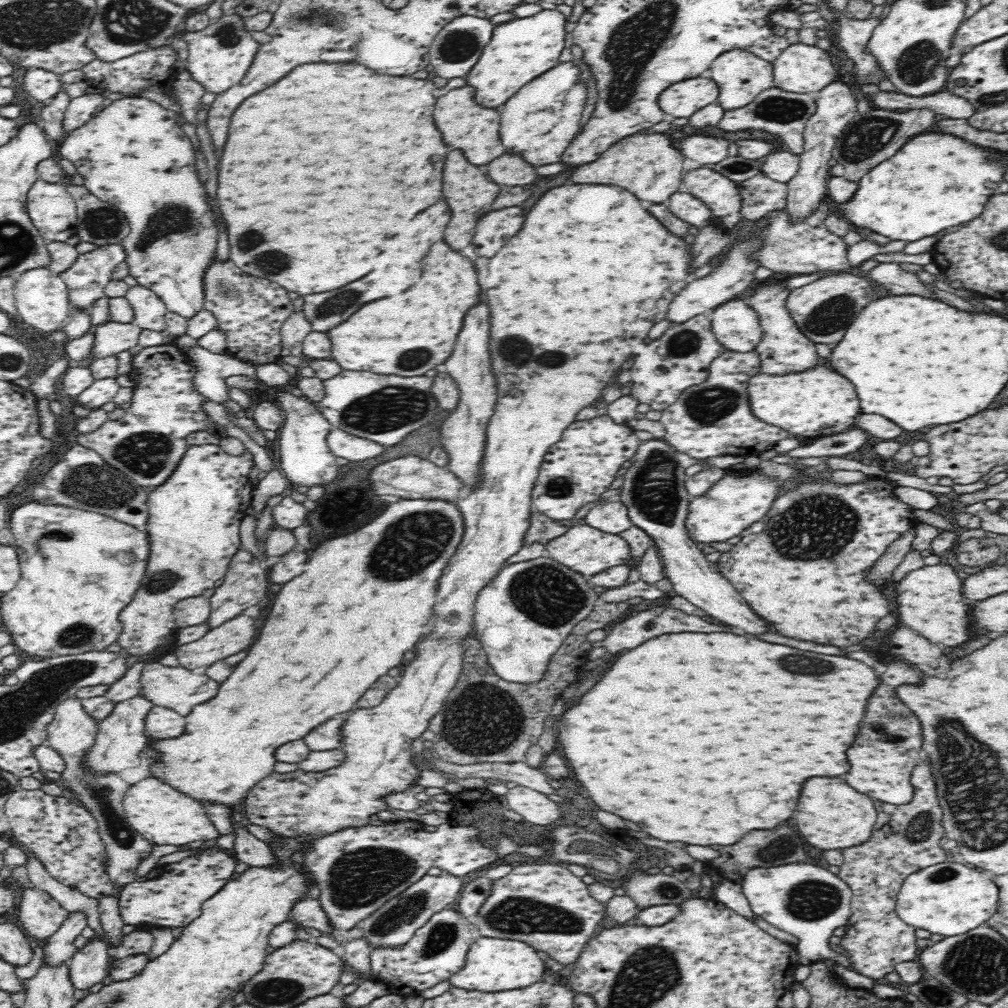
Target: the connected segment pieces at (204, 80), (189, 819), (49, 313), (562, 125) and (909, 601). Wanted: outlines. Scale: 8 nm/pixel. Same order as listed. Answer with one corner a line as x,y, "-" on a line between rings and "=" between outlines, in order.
231,11
212,21
205,30
194,33
180,32
179,36
188,44
187,70
208,92
220,94
237,85
246,76
253,63
261,44
246,30
246,20
244,16
=
154,776
145,777
136,784
130,785
130,788
126,791
121,801
124,815
126,815
126,821
144,838
151,840
153,845
170,844
182,846
188,845
190,842
196,842
196,840
204,840
207,844
212,844
221,835
200,802
196,802
194,798
188,798
186,794
174,790
172,786
168,786
167,782
162,782
=
40,267
26,270
16,278
14,287
15,305
17,318
22,324
42,332
54,332
62,328
72,314
67,284
62,280
61,275
56,274
52,269
=
572,61
560,62
554,70
534,78
534,82
518,90
510,102
506,100
497,108
501,113
500,138
506,152
520,154
532,166
560,162
560,156
580,132
580,114
586,106
586,94
586,84
580,80
580,68
=
938,563
924,565
909,571
895,584
896,612
902,624
918,630
934,644
958,646
972,638
970,634
970,606
962,600
962,579
950,565

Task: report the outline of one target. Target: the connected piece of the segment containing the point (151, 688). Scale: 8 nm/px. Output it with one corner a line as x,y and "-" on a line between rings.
146,662
140,677
140,695
153,705
172,709
187,717
196,705
208,702
218,694
220,683
217,683
201,671
186,670
182,667
168,667
159,662

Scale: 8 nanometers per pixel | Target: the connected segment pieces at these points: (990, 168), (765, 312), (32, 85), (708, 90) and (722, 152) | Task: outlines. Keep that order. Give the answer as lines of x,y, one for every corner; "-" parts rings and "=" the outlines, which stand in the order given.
918,134
910,138
890,160
878,164
860,182
854,200
846,204
833,203
832,210
839,211
855,226
870,228
892,240
916,242
920,238
938,234
950,226
964,224
982,214
990,194
1005,181
1006,159
998,157
998,151
979,146
952,134
=
784,279
779,283
771,282
758,286
751,296
742,297
743,301
758,313
759,323
763,328
762,340
755,348
761,358
762,373
784,375
790,372
803,372
816,366
820,360
814,347
816,343
800,330
786,306
791,290
=
42,67
28,68
23,79
22,88
40,102
53,98
64,87
59,74
54,71
42,70
=
709,75
677,82
663,90
660,106
669,118
691,117
700,108
717,102
720,89
=
689,130
682,141
682,154
704,166
714,166
728,158
729,141
723,137
702,135

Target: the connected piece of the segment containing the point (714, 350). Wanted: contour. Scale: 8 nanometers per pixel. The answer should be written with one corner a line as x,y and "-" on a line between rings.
699,314
682,324
672,325
660,338
649,344
640,342
634,349
632,364
631,396
640,403
648,404
651,410
664,410
675,404
684,390
702,384
708,379
709,367
714,358
726,350
718,342
711,327
709,314

